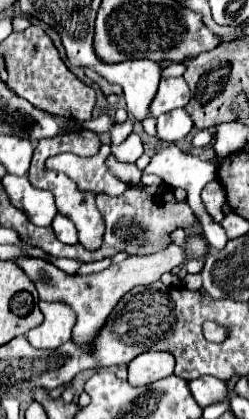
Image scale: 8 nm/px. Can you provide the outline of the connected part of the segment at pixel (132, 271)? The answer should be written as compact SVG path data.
M191 235L185 243L185 247L177 247L177 245L169 245L167 249L153 253L153 255L137 255L137 257L127 257L121 265L111 265L109 269L101 271L101 273L93 273L93 275L67 275L61 269L57 269L55 265L47 263L45 259L19 259L17 265L31 277L31 281L35 283L41 301L63 301L69 303L73 307L73 311L77 313L77 323L73 329L73 339L79 345L89 345L93 341L93 337L97 335L97 331L105 325L105 319L109 317L109 313L113 311L113 307L117 305L117 301L133 287L137 285L149 285L153 281L157 281L163 273L173 271L175 267L179 267L185 259L201 259L205 257L209 251L207 243L197 237Z

